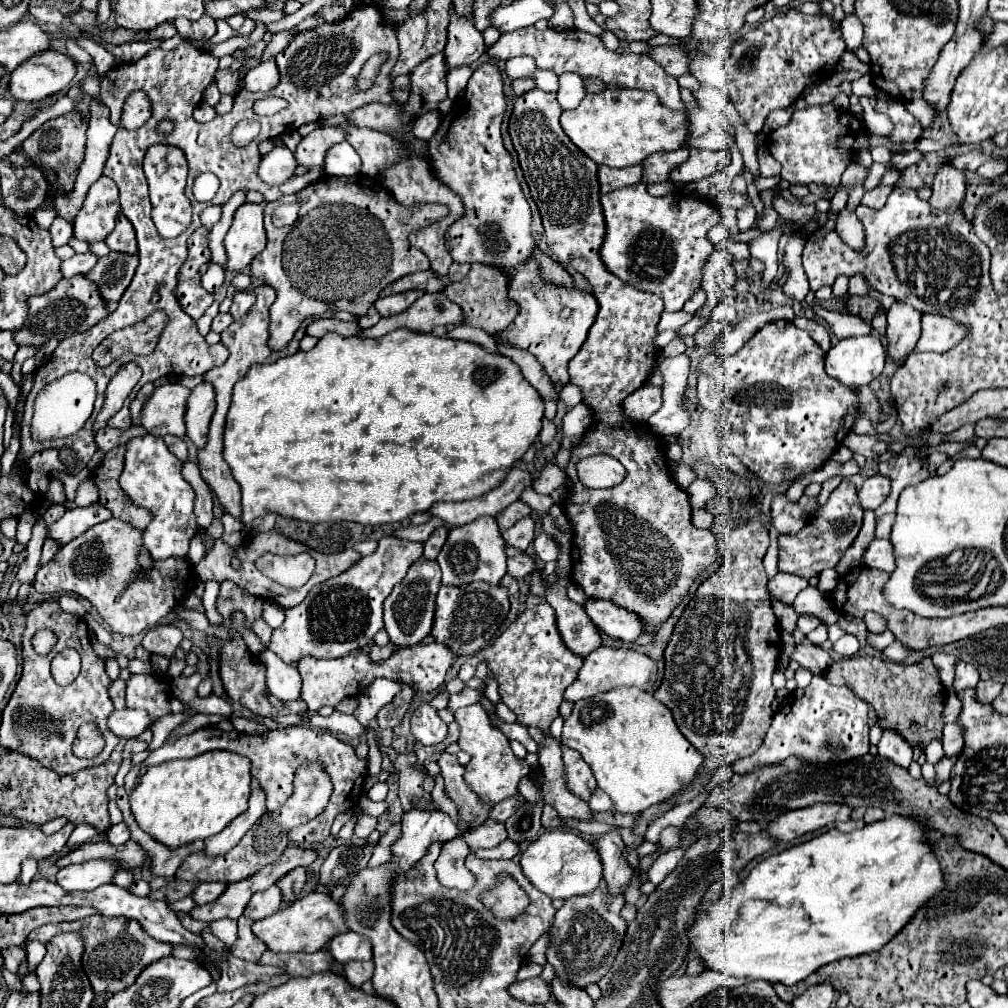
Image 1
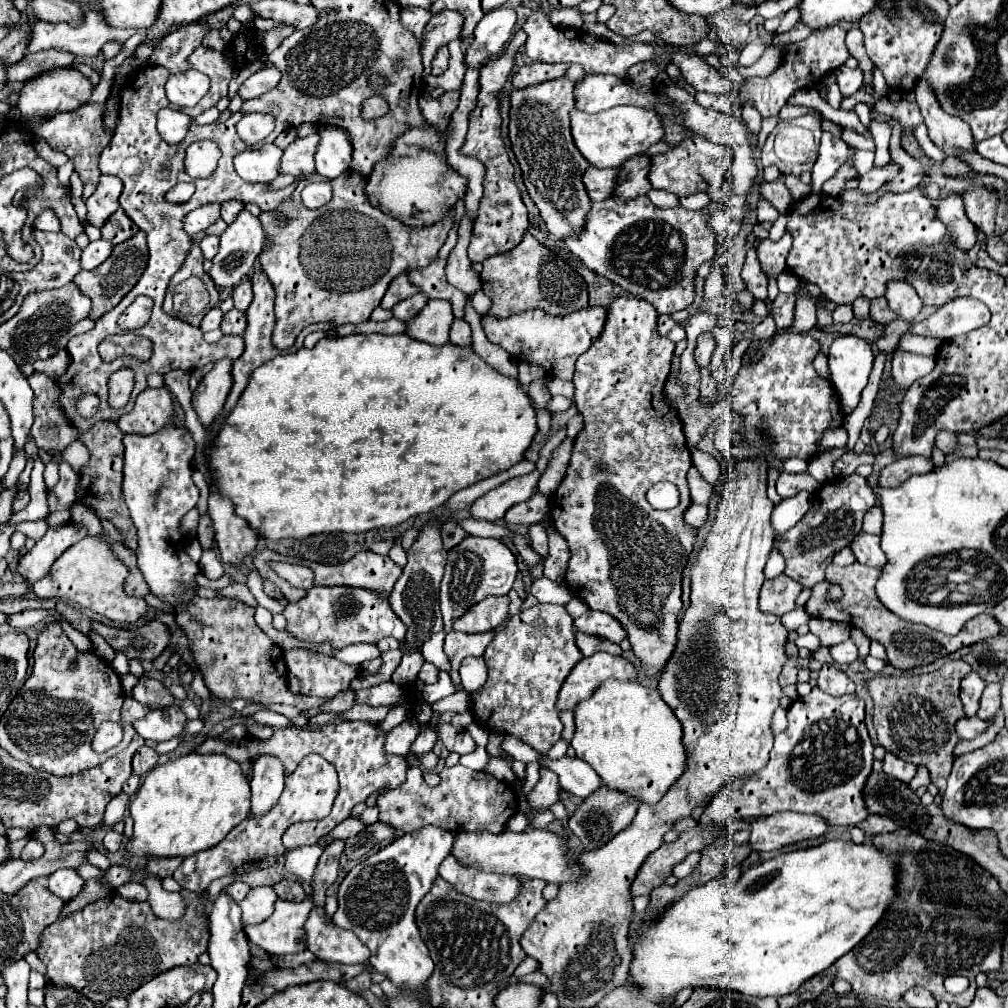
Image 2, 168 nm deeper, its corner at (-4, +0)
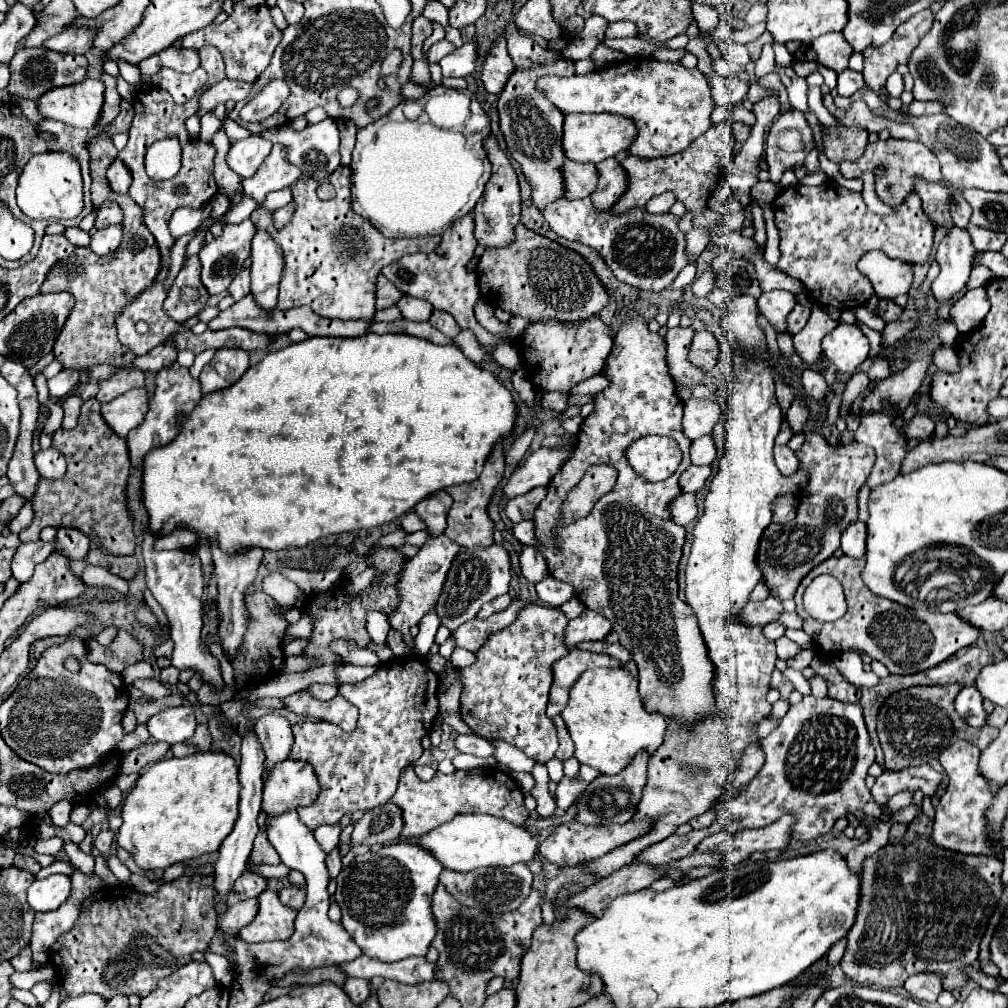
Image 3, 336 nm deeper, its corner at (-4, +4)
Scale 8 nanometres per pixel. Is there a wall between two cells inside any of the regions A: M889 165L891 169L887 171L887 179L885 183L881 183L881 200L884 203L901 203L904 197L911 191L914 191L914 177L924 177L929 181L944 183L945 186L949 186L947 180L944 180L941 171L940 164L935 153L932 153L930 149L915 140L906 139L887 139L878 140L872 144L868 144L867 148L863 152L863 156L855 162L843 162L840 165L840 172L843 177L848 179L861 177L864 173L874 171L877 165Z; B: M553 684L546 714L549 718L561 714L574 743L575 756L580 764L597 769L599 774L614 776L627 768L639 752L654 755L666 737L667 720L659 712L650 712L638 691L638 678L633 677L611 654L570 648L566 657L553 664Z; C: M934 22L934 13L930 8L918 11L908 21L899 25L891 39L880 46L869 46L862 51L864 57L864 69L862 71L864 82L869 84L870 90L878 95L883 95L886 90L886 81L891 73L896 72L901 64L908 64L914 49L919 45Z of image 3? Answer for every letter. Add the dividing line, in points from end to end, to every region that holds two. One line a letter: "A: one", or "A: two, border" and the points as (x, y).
A: one
B: two, border (620, 666), (599, 666), (586, 670), (572, 685), (568, 693), (568, 700), (561, 713)
C: one

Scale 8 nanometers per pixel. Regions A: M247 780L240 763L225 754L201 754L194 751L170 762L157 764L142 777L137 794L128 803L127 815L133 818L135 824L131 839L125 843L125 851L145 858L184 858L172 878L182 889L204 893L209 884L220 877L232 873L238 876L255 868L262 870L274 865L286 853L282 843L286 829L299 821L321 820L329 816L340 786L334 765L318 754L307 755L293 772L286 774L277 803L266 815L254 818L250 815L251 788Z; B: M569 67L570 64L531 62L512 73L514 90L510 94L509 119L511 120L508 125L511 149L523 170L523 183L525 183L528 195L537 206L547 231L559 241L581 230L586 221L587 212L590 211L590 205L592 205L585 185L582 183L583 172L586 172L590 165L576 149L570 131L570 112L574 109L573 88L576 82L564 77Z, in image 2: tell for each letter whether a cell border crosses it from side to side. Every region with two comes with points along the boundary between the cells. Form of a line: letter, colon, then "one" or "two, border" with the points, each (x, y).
A: two, border (249, 815), (210, 848), (184, 858)
B: two, border (563, 76), (538, 82), (514, 89)

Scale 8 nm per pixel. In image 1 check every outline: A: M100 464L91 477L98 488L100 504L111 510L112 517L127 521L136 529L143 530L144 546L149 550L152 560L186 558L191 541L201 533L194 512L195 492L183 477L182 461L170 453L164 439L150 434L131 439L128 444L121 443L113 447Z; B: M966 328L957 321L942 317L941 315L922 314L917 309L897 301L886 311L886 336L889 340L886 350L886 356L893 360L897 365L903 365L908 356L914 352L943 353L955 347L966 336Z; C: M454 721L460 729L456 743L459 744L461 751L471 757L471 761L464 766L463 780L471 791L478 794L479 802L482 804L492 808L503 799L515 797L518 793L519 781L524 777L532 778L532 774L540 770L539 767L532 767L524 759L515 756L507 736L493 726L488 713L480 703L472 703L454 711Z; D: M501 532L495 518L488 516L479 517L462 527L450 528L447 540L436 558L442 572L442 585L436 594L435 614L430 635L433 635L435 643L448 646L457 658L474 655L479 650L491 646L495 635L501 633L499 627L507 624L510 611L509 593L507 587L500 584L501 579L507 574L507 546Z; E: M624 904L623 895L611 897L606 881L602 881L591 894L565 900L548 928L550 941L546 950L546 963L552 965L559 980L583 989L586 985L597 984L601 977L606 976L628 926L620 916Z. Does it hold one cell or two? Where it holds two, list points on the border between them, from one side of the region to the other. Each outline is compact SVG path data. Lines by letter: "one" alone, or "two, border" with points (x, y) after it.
A: two, border (127, 444), (119, 484), (137, 505), (151, 512), (151, 520), (144, 530)
B: two, border (922, 314), (920, 332), (917, 350)
C: one
D: two, border (442, 584), (462, 585), (474, 580), (484, 580), (487, 583), (499, 584)
E: one

